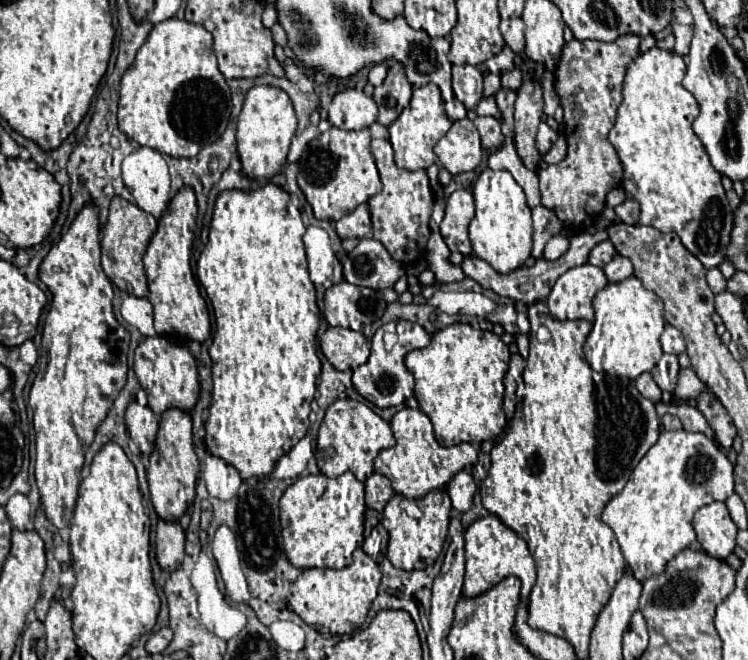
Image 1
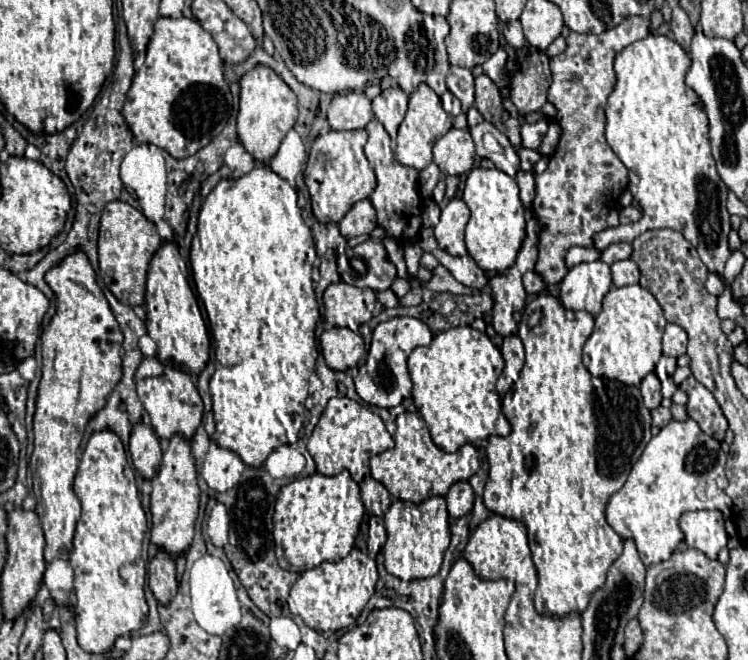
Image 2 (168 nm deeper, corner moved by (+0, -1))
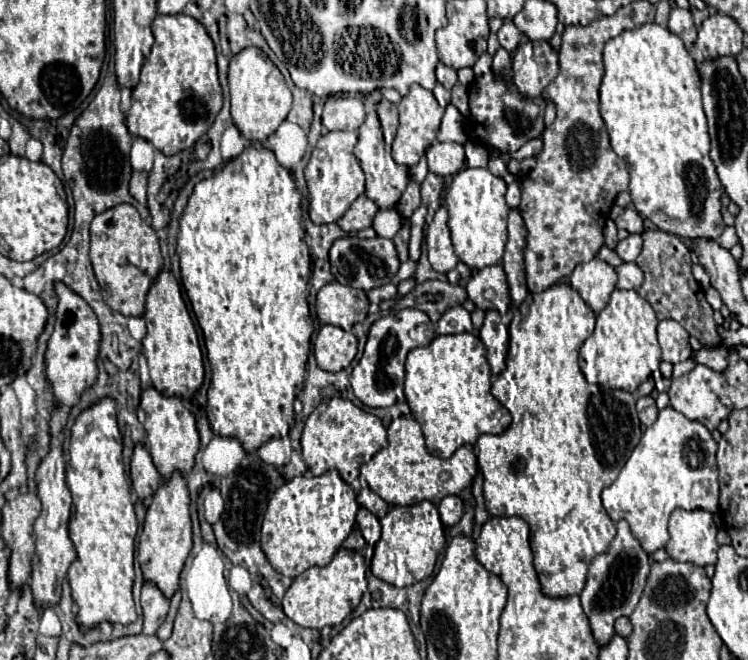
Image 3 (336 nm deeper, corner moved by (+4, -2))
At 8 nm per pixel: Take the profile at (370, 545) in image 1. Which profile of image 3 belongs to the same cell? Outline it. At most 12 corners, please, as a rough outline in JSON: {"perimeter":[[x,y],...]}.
{"perimeter":[[358,509],[356,521],[366,543],[374,547],[381,536],[378,517]]}

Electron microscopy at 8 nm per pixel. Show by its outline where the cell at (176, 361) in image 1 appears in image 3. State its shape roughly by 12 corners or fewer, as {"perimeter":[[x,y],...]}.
{"perimeter":[[142,393],[138,421],[158,473],[188,475],[200,447],[180,397]]}

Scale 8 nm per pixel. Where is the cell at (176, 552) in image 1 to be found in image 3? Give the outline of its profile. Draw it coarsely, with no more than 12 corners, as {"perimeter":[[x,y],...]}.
{"perimeter":[[152,583],[142,587],[144,629],[154,635],[170,601]]}

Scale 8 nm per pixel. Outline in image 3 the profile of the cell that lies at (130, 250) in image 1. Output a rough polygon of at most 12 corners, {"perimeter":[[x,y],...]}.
{"perimeter":[[122,203],[92,219],[90,261],[104,301],[142,317],[164,257]]}

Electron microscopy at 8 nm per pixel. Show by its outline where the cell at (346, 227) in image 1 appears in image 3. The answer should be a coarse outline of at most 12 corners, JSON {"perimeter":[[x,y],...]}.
{"perimeter":[[360,195],[338,221],[348,233],[372,225],[378,205]]}

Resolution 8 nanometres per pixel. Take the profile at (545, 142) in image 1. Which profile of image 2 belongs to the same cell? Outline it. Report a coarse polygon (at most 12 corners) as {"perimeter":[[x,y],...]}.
{"perimeter":[[546,120],[522,124],[522,146],[538,148]]}

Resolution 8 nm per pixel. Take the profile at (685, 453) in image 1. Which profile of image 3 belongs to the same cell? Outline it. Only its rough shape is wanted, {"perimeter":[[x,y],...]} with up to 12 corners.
{"perimeter":[[660,409],[602,491],[650,555],[674,509],[718,511],[716,441]]}

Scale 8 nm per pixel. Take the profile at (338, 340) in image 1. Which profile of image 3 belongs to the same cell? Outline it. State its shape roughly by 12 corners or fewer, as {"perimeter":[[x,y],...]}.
{"perimeter":[[322,325],[314,357],[324,371],[342,371],[356,357],[356,337]]}

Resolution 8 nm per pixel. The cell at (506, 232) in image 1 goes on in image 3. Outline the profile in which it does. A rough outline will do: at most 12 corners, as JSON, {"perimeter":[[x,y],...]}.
{"perimeter":[[458,171],[446,189],[454,253],[496,265],[508,241],[504,179]]}

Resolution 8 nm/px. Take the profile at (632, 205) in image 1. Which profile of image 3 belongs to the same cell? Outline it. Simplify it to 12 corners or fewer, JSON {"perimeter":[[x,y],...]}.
{"perimeter":[[624,209],[614,219],[618,229],[642,233],[636,209]]}

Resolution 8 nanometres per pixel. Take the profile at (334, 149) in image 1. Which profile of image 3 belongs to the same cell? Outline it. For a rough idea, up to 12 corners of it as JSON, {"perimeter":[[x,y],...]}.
{"perimeter":[[356,131],[320,137],[304,169],[310,219],[336,223],[364,193]]}

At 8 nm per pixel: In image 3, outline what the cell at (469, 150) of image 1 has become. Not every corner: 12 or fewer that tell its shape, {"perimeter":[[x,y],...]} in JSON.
{"perimeter":[[434,141],[426,149],[428,169],[450,177],[464,167],[464,147]]}

